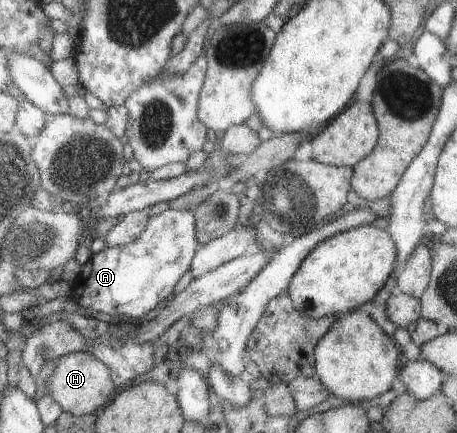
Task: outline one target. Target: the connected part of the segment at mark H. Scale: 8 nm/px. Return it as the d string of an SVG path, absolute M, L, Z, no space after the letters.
M71 352L57 360L53 373L46 378L46 389L63 412L74 416L97 413L111 399L115 386L107 367L87 352Z

